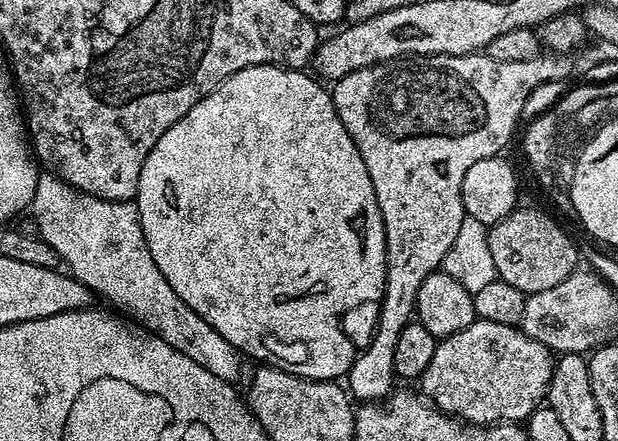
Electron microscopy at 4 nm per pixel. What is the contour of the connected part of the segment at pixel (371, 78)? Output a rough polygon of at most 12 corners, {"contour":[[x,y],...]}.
{"contour":[[563,54],[375,63],[332,104],[366,161],[388,267],[357,400],[465,217],[462,177],[511,141]]}

